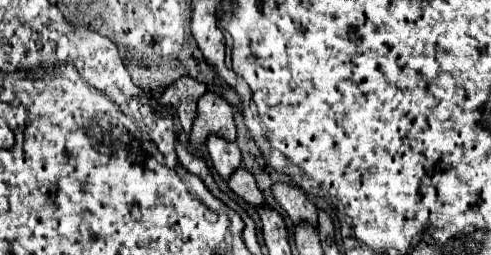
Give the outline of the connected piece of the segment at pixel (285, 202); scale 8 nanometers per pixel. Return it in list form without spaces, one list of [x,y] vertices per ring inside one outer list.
[[[274,183],[272,195],[280,203],[280,207],[288,213],[294,227],[298,227],[300,223],[310,223],[314,227],[318,225],[318,209],[310,203],[302,189],[288,183]]]

